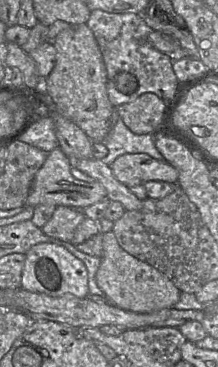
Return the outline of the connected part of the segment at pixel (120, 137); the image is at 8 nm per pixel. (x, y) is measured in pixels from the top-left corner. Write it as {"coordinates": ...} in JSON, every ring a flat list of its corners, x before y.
{"coordinates":[[116,108,113,113,113,126,104,140,104,145,108,154,101,161,108,166,119,156,128,153,145,153,159,161,166,161,155,146,153,134,137,135,131,132,117,115]]}

